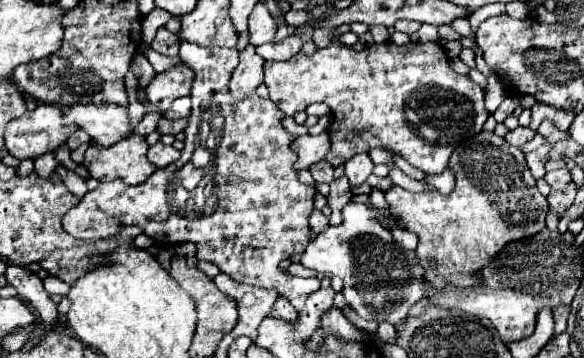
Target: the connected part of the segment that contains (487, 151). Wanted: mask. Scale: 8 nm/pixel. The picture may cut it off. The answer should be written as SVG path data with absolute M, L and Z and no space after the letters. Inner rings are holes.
M480 132L478 138L476 138L476 144L472 144L472 142L460 144L460 146L454 150L452 158L450 158L450 168L456 172L456 188L454 188L452 196L444 196L444 194L440 194L438 190L436 190L436 192L412 194L412 192L408 192L408 190L404 190L404 188L398 188L398 186L394 186L390 192L386 192L386 200L388 200L390 208L396 210L398 218L406 222L406 228L408 228L410 232L416 232L418 238L420 238L418 248L416 248L416 256L420 258L420 262L422 262L424 266L428 266L430 260L436 262L436 268L428 274L428 276L430 276L430 278L428 278L428 284L430 284L432 288L442 290L442 288L446 288L448 284L452 284L452 286L478 286L478 284L482 282L482 280L480 280L480 270L486 268L486 266L490 264L490 260L492 260L498 252L502 252L510 242L518 242L518 240L522 240L522 238L530 238L530 236L534 236L534 234L538 234L538 232L542 232L542 230L546 228L548 200L538 192L536 180L532 178L532 174L530 174L530 170L528 170L526 166L528 166L528 164L526 164L526 160L524 160L524 152L522 152L520 148L516 148L516 146L508 146L508 142L504 142L504 138L500 138L500 136L492 134L492 132Z

